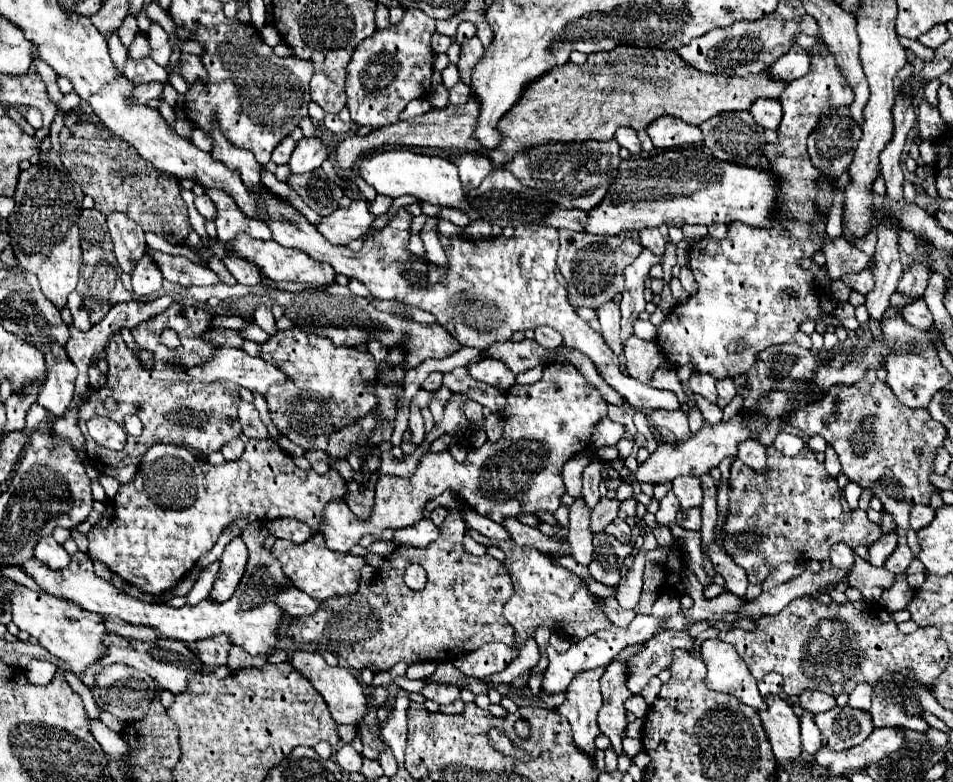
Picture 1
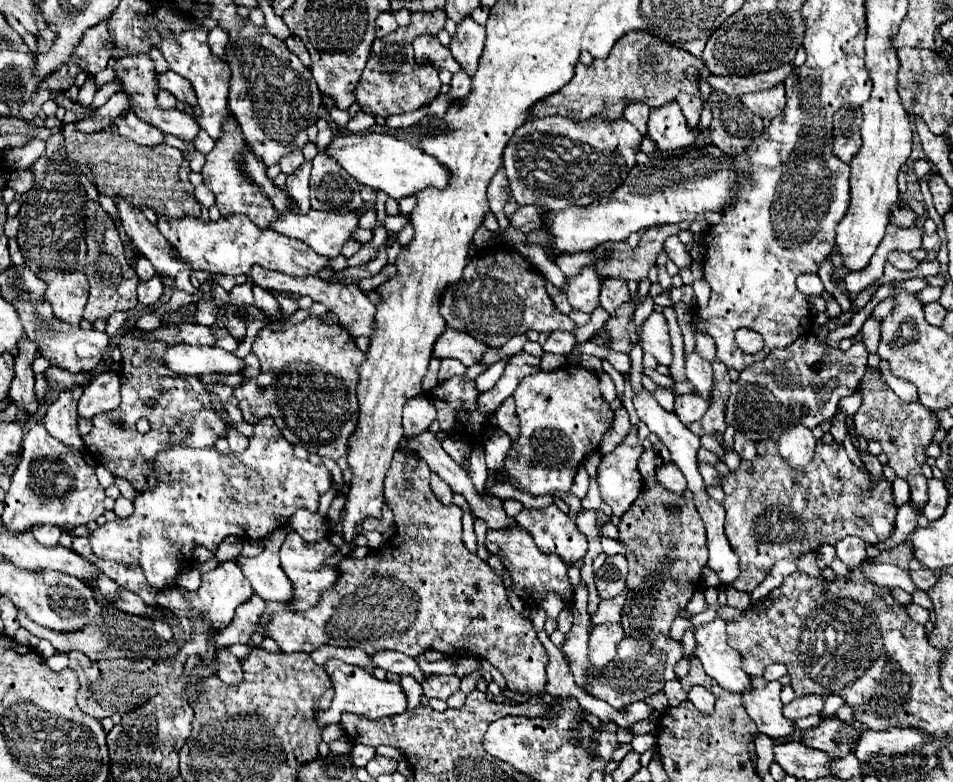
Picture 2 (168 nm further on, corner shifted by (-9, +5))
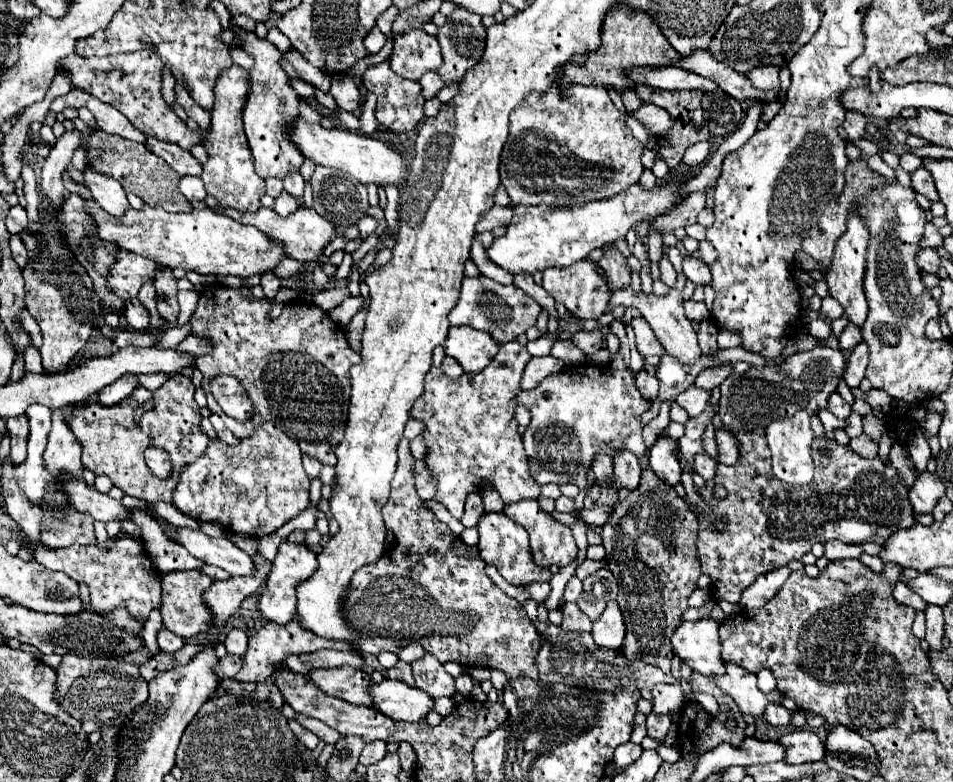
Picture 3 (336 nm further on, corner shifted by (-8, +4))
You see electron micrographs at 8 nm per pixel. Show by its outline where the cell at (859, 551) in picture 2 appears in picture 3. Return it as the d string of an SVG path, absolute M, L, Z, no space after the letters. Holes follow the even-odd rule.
M827 541L825 543L825 557L829 561L841 561L841 559L859 559L863 555L861 545L847 545L841 541Z

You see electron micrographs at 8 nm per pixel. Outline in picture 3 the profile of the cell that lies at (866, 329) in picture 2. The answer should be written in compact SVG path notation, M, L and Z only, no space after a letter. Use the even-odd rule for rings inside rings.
M861 341L861 343L853 349L853 353L851 353L849 361L847 361L845 383L847 383L849 387L859 387L861 379L865 377L865 367L867 367L867 363L869 363L869 347Z

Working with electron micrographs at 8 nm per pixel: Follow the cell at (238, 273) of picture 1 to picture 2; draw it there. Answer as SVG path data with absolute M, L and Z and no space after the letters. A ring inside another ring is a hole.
M254 266L250 272L250 278L254 284L258 284L264 290L280 290L280 292L286 292L292 296L310 296L314 302L326 304L326 308L338 316L338 324L342 328L346 328L350 332L350 336L354 336L354 338L372 334L376 306L354 284L328 284L328 282L320 280L318 276L304 276L304 278L296 278L296 276L288 276L288 274L284 276L280 272L264 270L262 266Z

